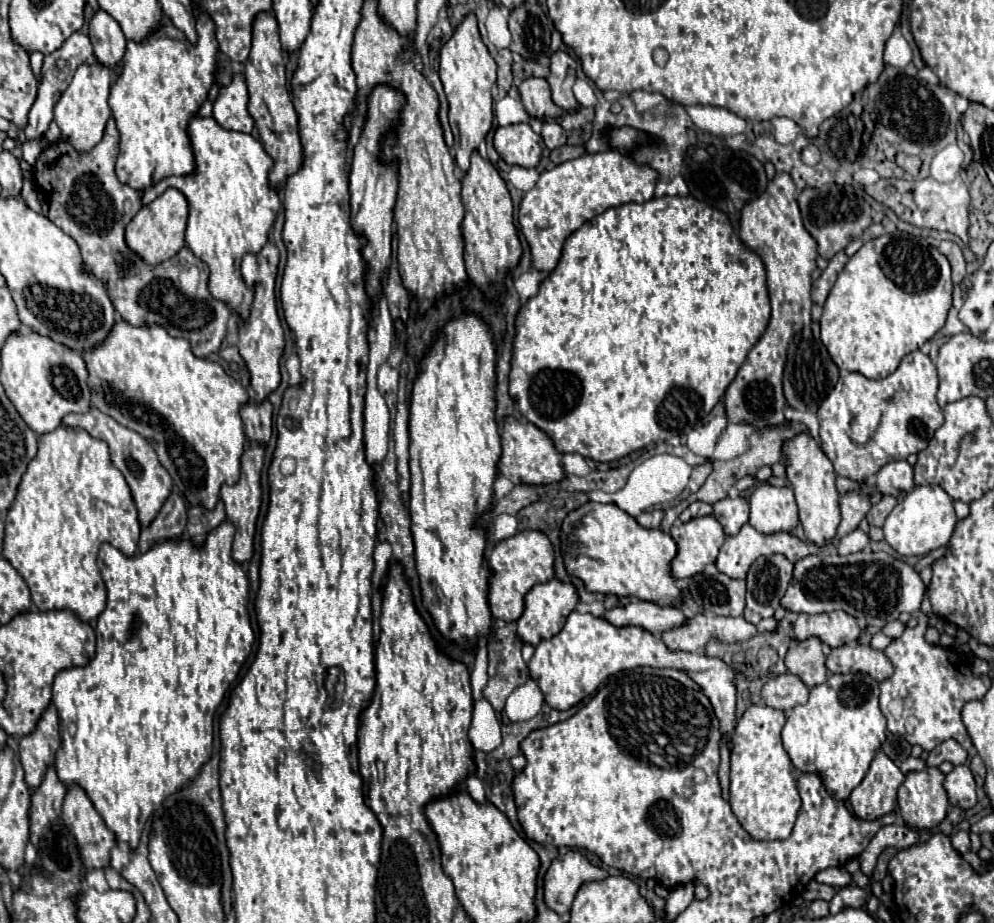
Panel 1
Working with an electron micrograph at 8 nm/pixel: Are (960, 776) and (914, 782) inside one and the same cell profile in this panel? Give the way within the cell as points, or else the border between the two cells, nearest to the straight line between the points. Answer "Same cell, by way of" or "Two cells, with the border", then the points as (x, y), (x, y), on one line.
Two cells, with the border (946, 776), (945, 782), (943, 783), (943, 787), (945, 787), (945, 789), (947, 790), (950, 806)

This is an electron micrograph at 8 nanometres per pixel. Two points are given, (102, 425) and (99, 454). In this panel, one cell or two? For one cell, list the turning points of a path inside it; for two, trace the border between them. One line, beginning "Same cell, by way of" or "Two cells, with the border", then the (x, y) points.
Two cells, with the border (62, 424), (67, 425), (67, 427), (84, 429), (91, 437), (101, 439), (101, 441), (107, 443), (111, 463), (121, 471), (129, 486), (140, 523)

